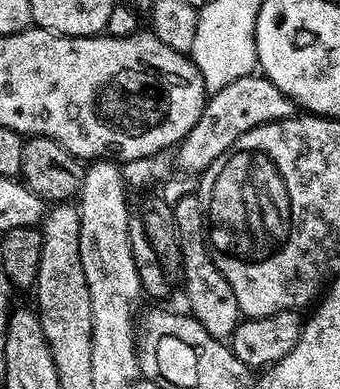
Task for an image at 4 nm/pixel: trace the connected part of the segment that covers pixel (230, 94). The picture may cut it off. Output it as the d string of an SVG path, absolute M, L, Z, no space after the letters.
M255 72L240 80L232 80L232 84L213 91L202 109L200 119L189 130L188 136L178 143L175 151L178 170L184 174L200 174L212 160L227 153L232 144L244 136L244 132L260 124L293 118L295 114L294 101L261 73Z

